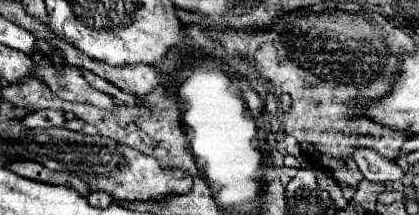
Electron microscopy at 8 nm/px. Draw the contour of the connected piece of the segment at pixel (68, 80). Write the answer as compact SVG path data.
M37 50L33 52L33 60L37 62L35 76L41 76L43 82L59 98L69 100L69 102L87 102L87 104L93 104L93 106L97 106L101 110L107 110L107 112L115 112L119 108L115 98L91 88L87 84L87 80L73 66L65 66L63 72L57 72L55 68L51 68L49 58L41 56Z

